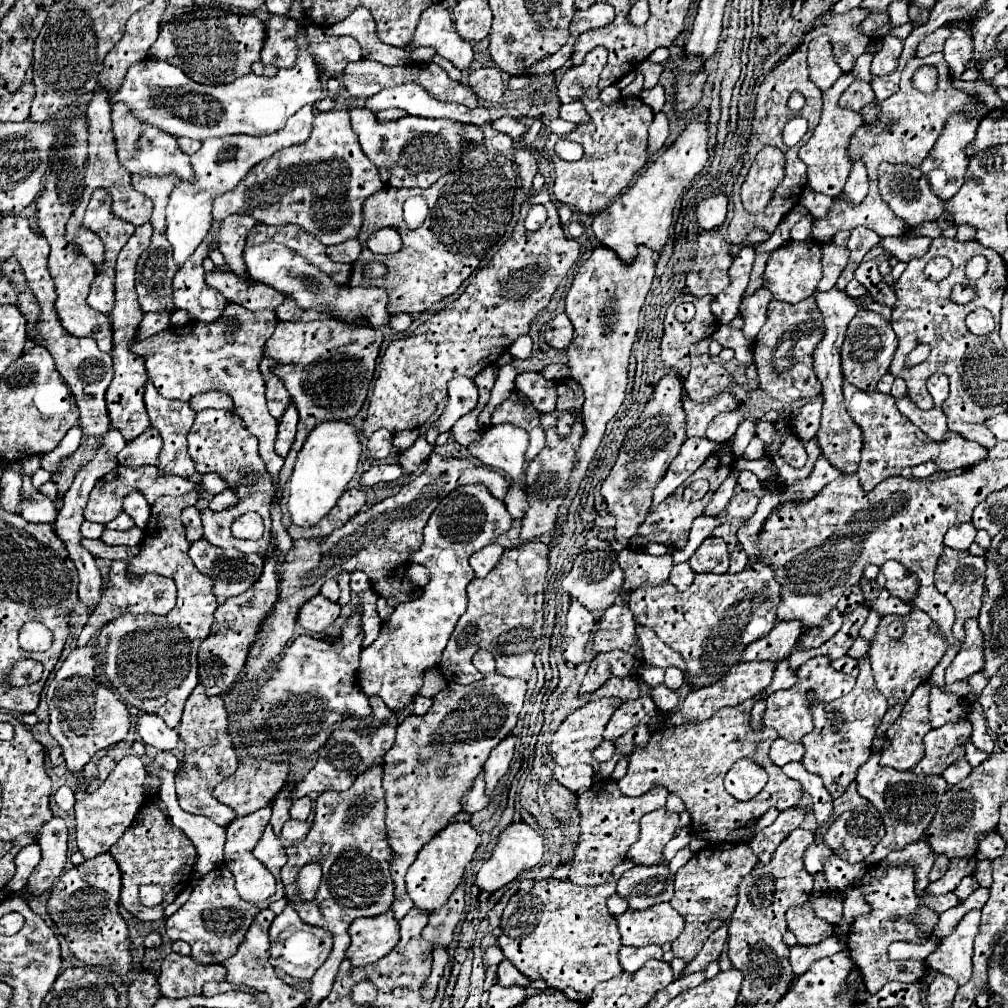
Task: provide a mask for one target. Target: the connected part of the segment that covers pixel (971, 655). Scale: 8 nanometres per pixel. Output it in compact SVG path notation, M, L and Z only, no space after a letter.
M968 620L966 624L966 638L964 644L960 648L960 652L956 654L956 658L952 660L952 664L946 668L946 676L944 676L944 684L950 686L958 680L968 680L972 674L976 674L978 670L982 670L982 632L978 628L978 620Z

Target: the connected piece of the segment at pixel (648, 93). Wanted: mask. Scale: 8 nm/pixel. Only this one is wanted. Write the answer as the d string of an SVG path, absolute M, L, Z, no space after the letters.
M656 84L652 90L642 90L642 102L646 102L654 112L660 112L664 106L664 88Z

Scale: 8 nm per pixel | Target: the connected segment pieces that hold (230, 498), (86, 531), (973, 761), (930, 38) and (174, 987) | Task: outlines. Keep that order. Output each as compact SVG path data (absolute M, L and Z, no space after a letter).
M228 488L228 490L224 490L224 492L220 492L218 496L212 498L210 510L226 510L226 508L232 508L236 504L238 504L238 494Z
M84 520L80 532L82 532L84 538L100 538L102 532L104 532L104 524L98 524L98 522L94 524L94 522L90 522L90 520Z
M966 742L966 760L970 762L970 766L978 766L986 756L988 754L982 752L982 750L978 750L972 742Z
M942 26L940 30L928 34L916 49L916 56L928 56L932 52L942 52L944 48L944 40L950 36L950 30L946 26Z
M170 952L162 962L162 978L158 976L158 982L162 996L168 998L184 998L184 996L196 996L202 992L204 982L210 980L224 980L224 966L210 964L204 966L196 962L192 956L182 956L176 952Z

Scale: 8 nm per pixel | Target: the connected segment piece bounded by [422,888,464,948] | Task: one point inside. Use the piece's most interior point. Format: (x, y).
(440, 929)

